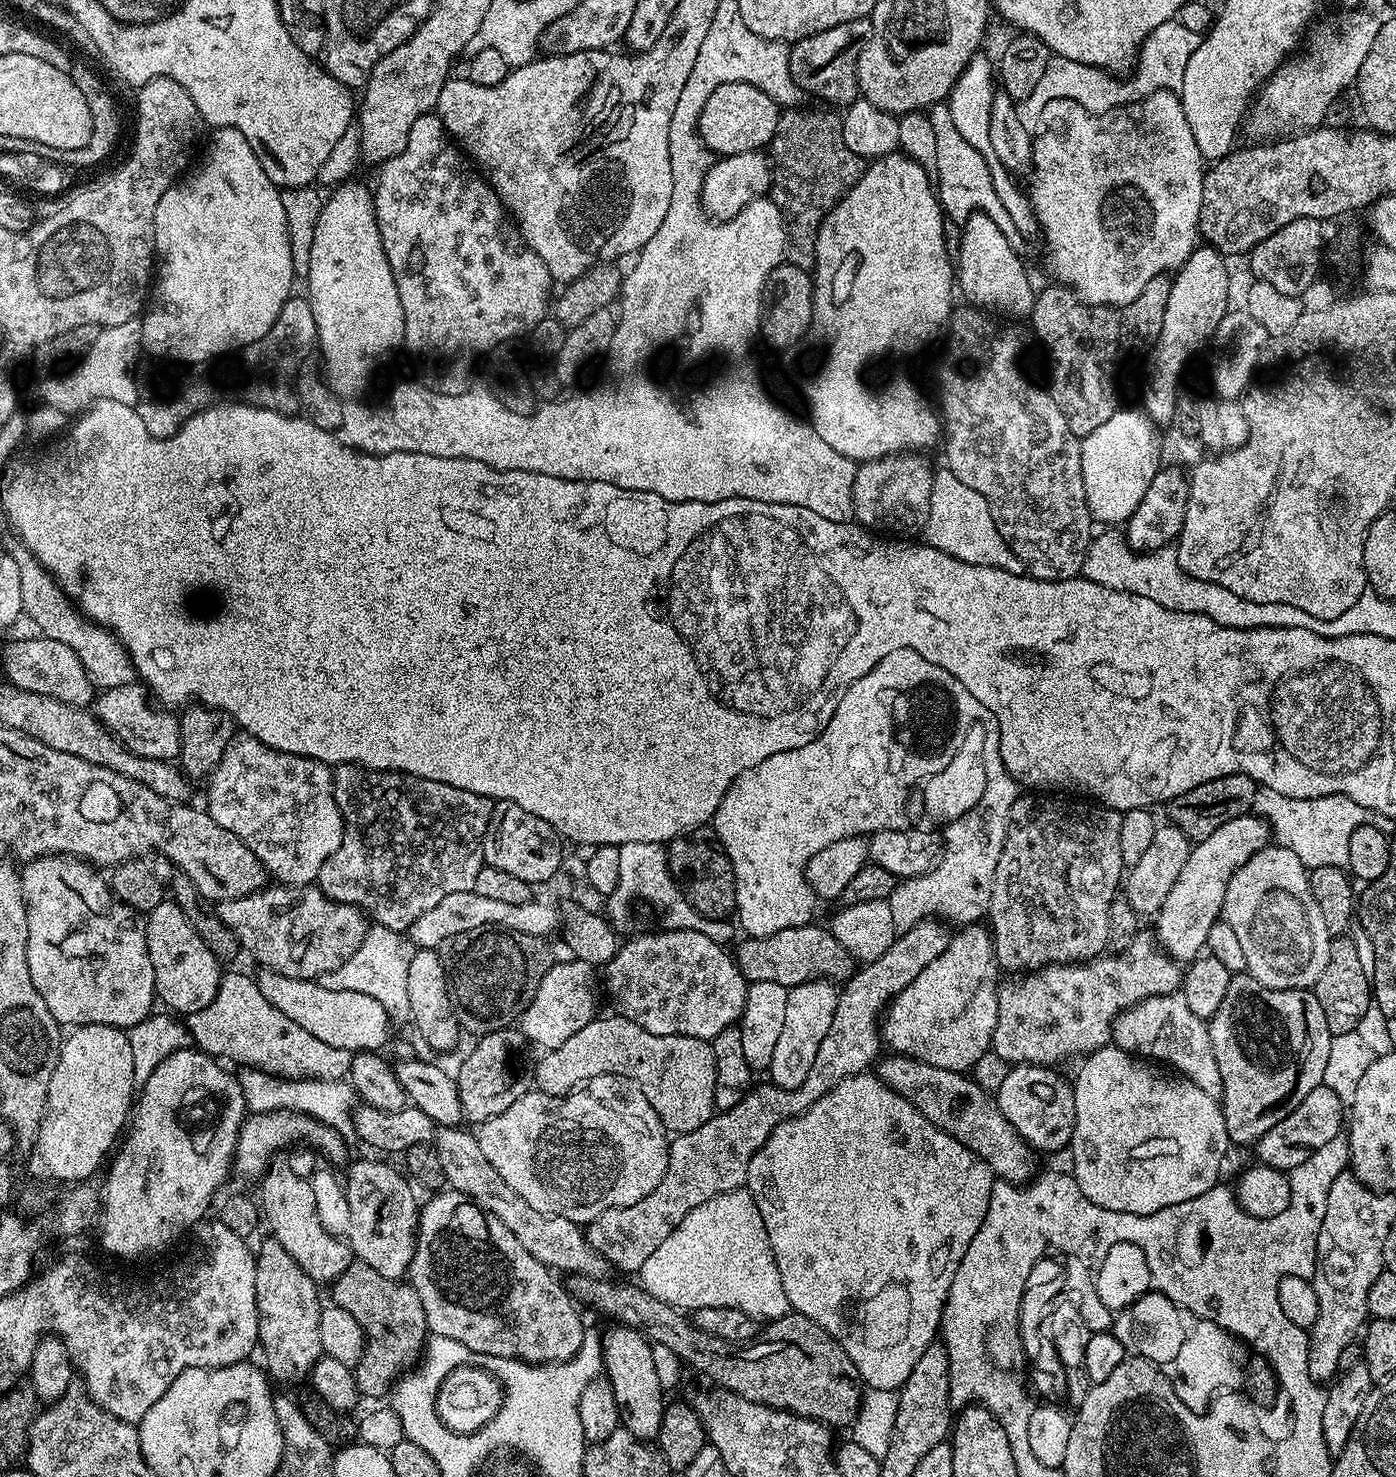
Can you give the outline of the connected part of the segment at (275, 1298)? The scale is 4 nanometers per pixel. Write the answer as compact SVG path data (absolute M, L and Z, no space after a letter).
M265 1238L260 1249L255 1249L254 1255L254 1290L260 1335L258 1344L261 1349L264 1347L263 1367L273 1381L307 1381L324 1351L320 1329L321 1289L316 1281L308 1277L306 1270L302 1270L302 1266L298 1266L298 1262L286 1254L286 1249L277 1240Z

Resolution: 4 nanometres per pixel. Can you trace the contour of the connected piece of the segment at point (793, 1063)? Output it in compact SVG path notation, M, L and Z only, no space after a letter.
M828 978L811 980L788 989L782 1034L775 1043L773 1058L766 1071L771 1083L786 1090L794 1090L802 1086L802 1082L806 1082L806 1074L810 1074L814 1058L818 1058L818 1046L822 1046L822 1038L826 1038L830 1030L837 995L837 985Z

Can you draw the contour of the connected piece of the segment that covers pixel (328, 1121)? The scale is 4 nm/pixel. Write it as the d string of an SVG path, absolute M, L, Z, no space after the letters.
M248 1066L239 1067L236 1077L239 1085L242 1086L245 1105L251 1113L300 1112L322 1121L323 1124L330 1125L345 1138L355 1133L352 1113L356 1106L356 1095L347 1081L282 1079L280 1076L271 1076Z

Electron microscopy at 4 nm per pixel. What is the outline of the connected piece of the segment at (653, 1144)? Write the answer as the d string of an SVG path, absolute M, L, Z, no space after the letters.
M607 1074L595 1076L593 1080L580 1085L575 1092L569 1092L567 1096L551 1096L529 1090L522 1098L518 1098L518 1102L514 1102L514 1106L510 1106L510 1110L502 1110L502 1114L479 1125L475 1138L482 1146L482 1154L486 1154L490 1166L494 1166L494 1170L498 1170L498 1174L502 1174L502 1182L506 1182L506 1186L510 1186L510 1190L514 1190L514 1194L518 1194L518 1198L523 1198L528 1205L534 1206L534 1210L538 1210L544 1216L561 1216L581 1226L591 1224L592 1220L598 1218L605 1208L625 1208L634 1206L634 1202L642 1202L642 1198L646 1198L646 1194L650 1194L650 1190L654 1190L654 1186L658 1186L658 1182L662 1182L668 1169L669 1133L658 1118L654 1106L650 1106L646 1094L642 1094L640 1087L624 1076Z

